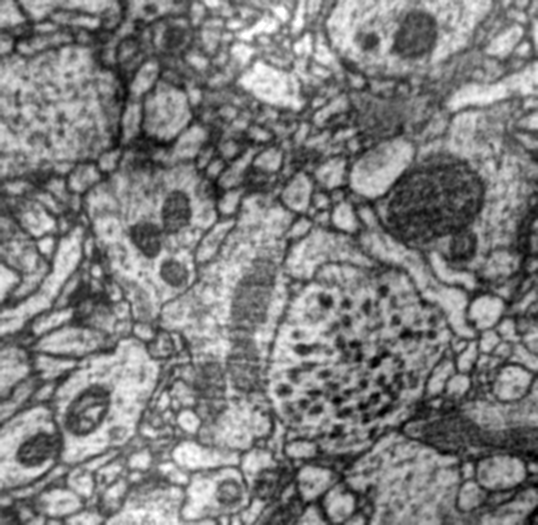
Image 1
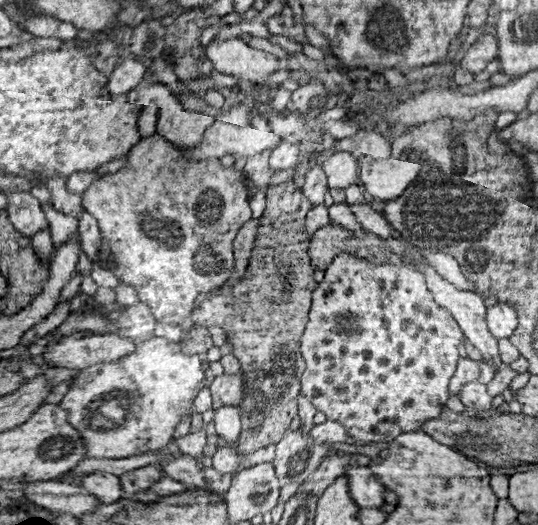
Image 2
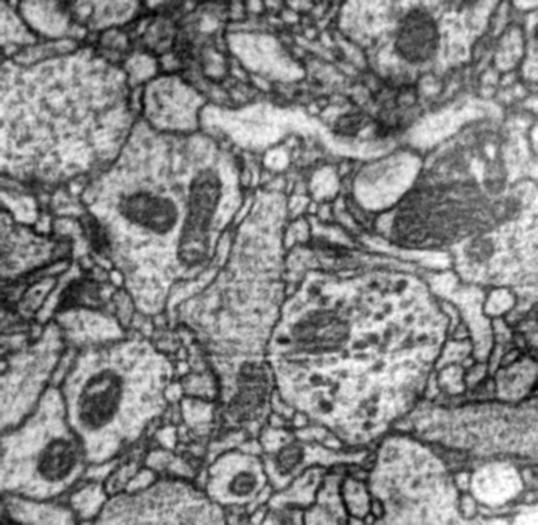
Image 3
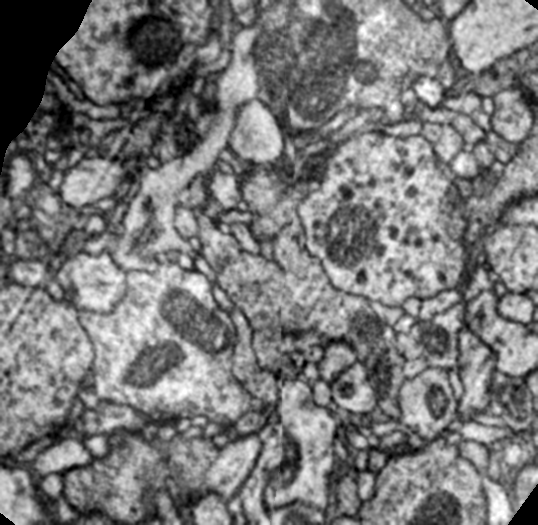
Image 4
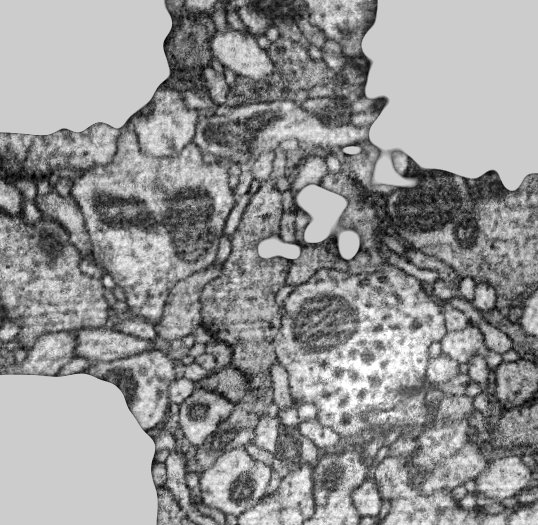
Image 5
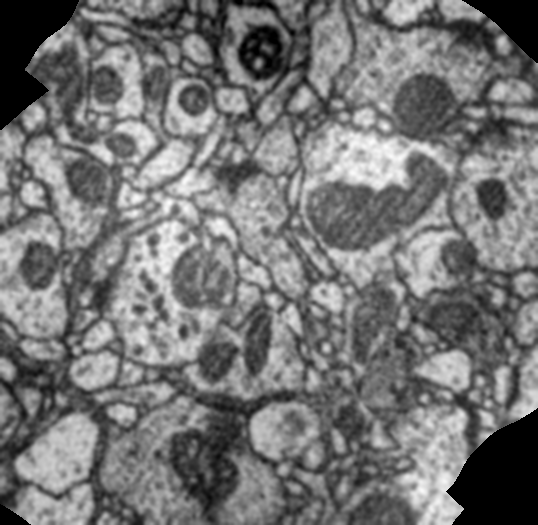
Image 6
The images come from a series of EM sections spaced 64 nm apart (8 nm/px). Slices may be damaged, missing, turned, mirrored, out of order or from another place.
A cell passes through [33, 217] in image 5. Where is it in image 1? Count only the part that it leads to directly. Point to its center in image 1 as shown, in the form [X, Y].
[46, 246]

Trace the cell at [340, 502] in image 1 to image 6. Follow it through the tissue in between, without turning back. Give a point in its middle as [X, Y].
[33, 194]

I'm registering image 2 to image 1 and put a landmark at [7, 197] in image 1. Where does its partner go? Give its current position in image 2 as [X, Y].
[6, 194]

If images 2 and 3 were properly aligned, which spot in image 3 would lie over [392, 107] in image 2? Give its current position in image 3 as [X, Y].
[423, 121]

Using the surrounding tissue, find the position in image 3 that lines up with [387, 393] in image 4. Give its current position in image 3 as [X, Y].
[218, 438]

